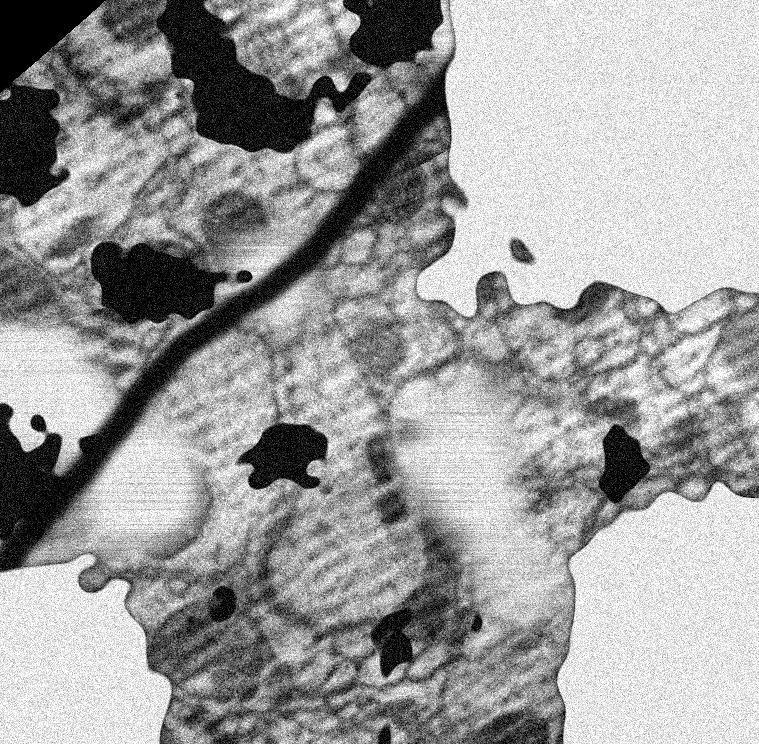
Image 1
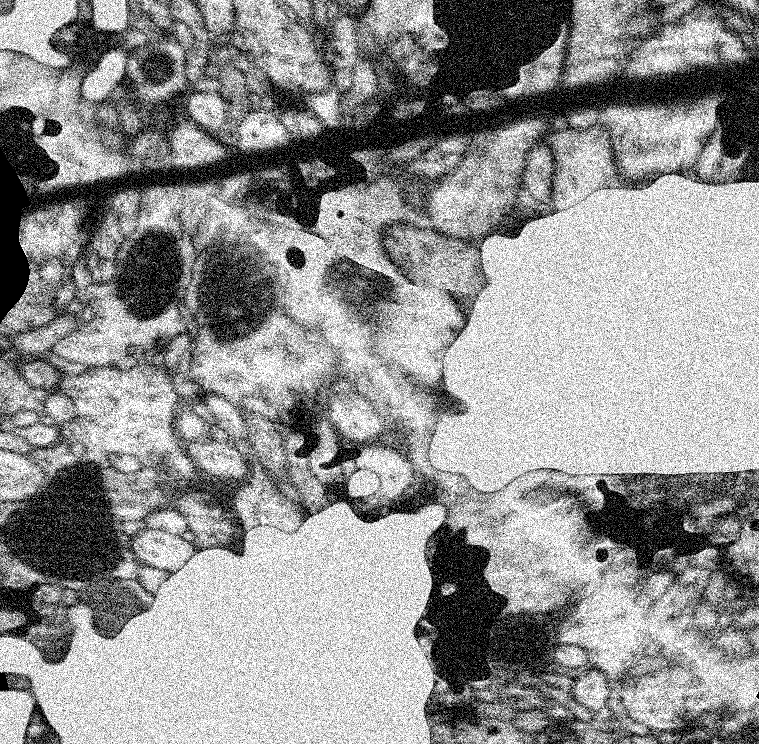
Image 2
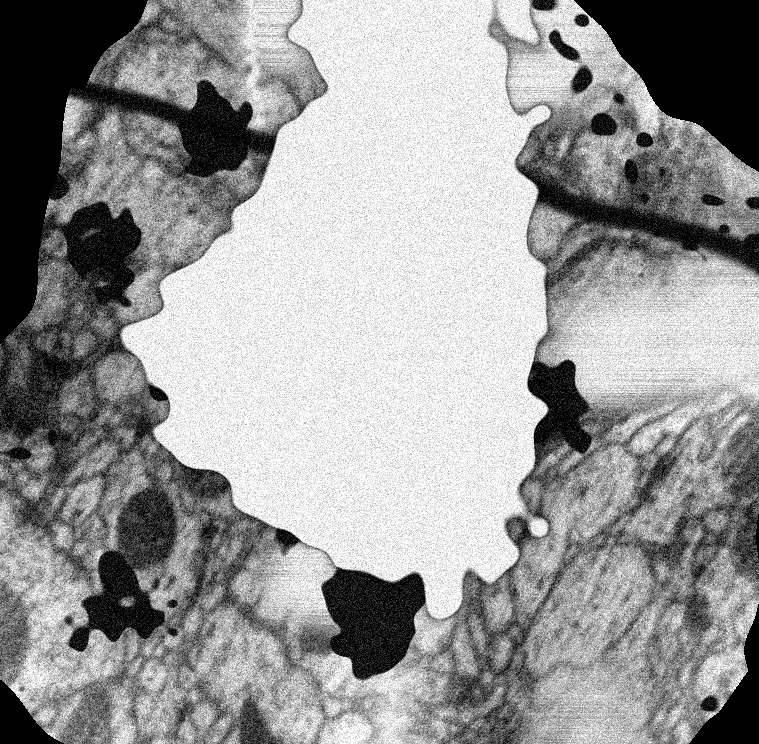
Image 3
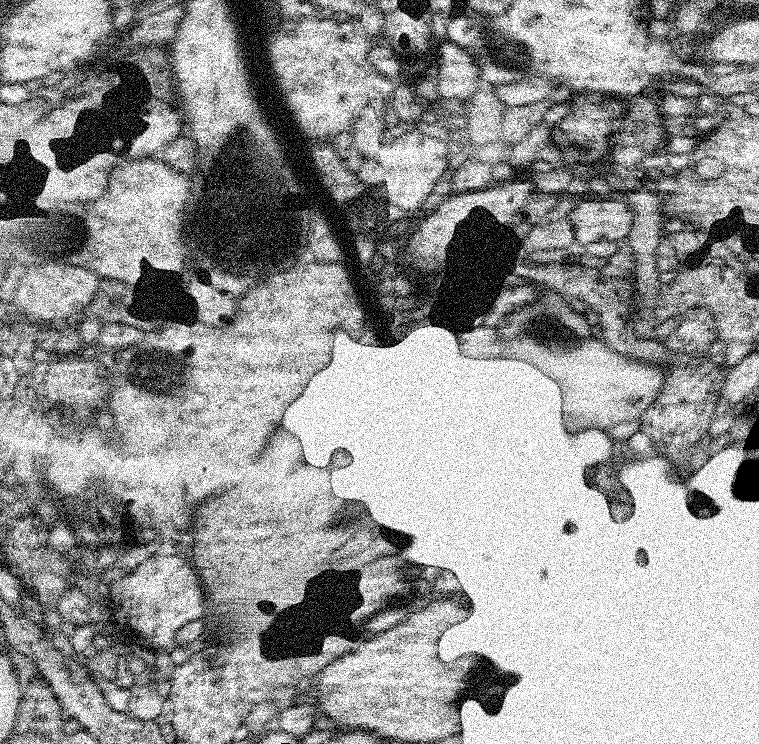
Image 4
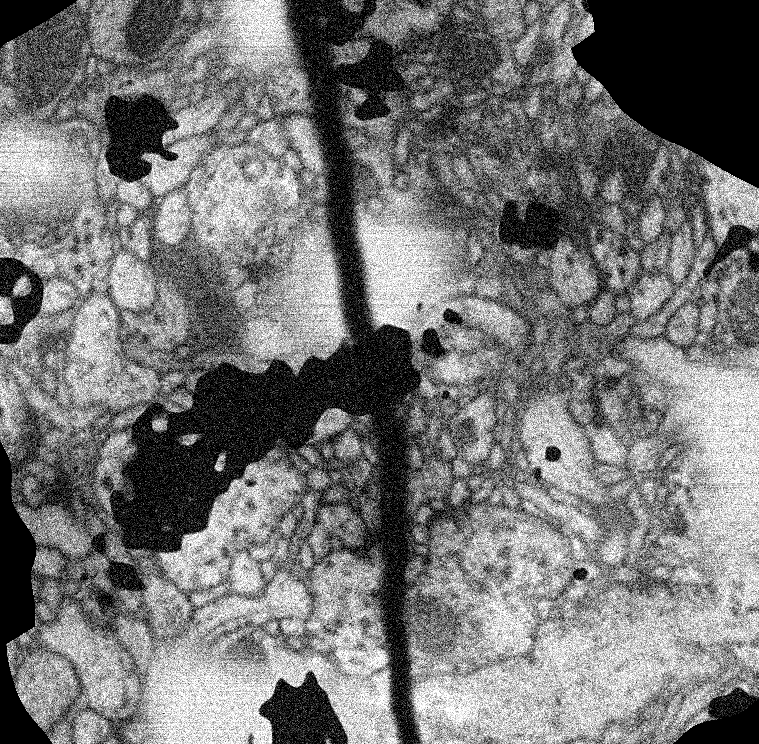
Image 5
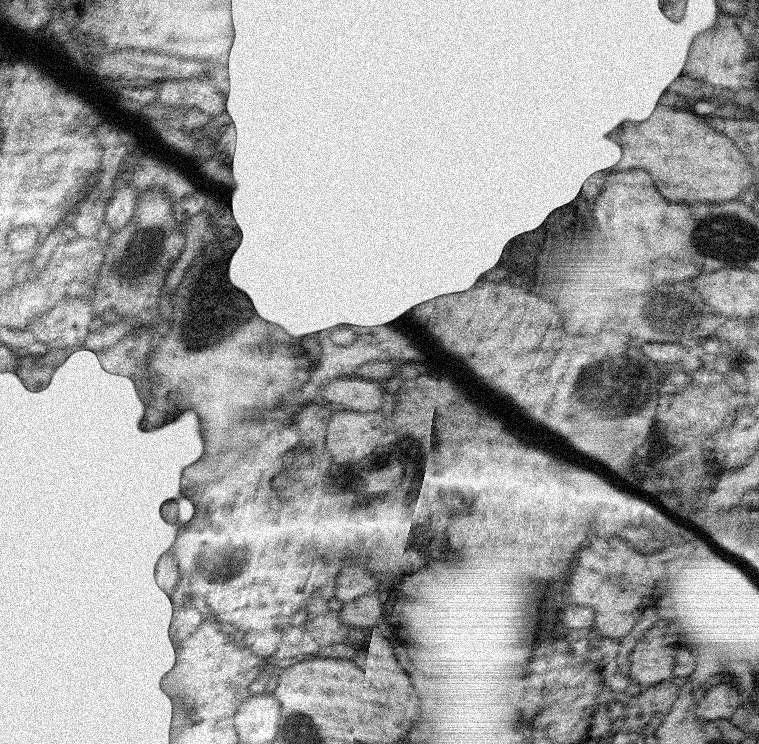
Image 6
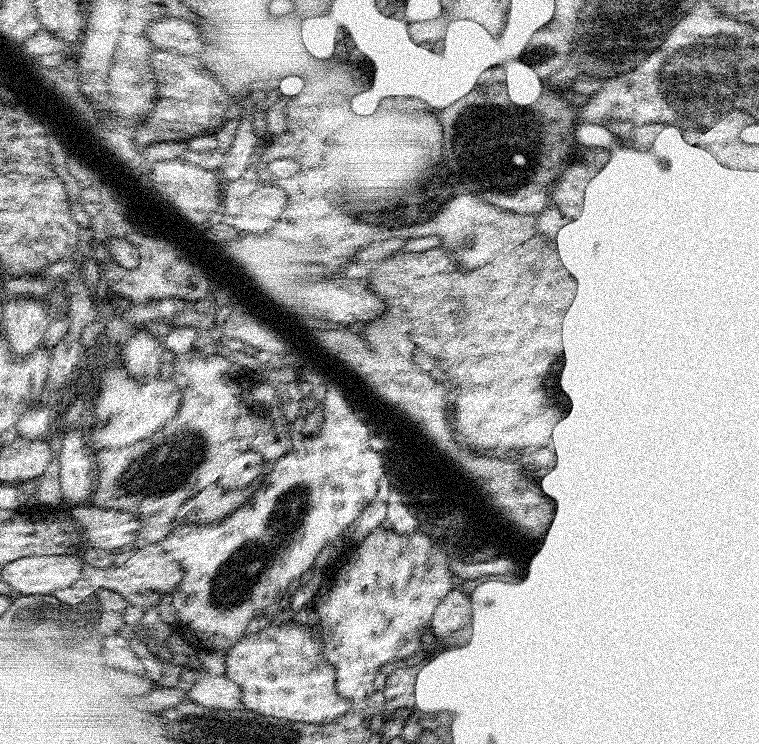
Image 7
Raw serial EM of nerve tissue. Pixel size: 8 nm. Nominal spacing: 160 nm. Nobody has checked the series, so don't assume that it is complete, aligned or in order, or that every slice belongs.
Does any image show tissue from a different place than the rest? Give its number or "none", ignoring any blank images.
5

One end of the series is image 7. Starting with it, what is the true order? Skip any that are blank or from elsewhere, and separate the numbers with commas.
7, 1, 3, 2, 6, 4

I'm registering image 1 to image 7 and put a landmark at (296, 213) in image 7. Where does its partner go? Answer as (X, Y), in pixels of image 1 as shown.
(306, 195)

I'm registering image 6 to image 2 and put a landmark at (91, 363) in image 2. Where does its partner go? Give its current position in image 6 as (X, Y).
(58, 347)

